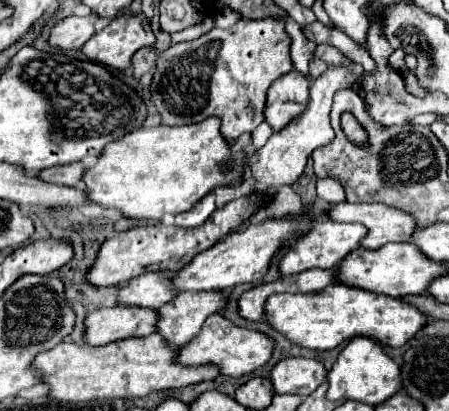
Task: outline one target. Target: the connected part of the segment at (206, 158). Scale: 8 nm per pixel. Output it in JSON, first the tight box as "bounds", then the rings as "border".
{"bounds":[84,117,246,221],"border":[[[208,117],[200,123],[180,127],[136,129],[102,151],[98,165],[84,173],[90,201],[104,209],[118,209],[126,217],[160,221],[166,213],[190,211],[202,197],[218,187],[232,185],[246,175],[246,153],[232,151],[220,133],[220,119]]]}

